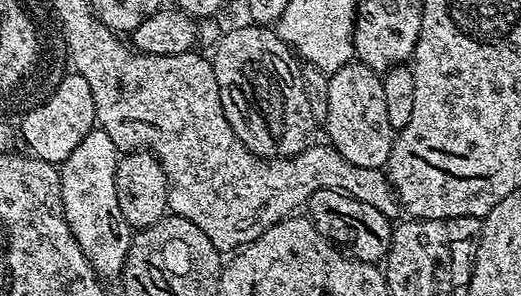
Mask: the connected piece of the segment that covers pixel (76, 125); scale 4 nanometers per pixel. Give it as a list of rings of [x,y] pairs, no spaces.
[[[69,74],[54,88],[54,93],[43,104],[27,107],[30,114],[26,119],[26,137],[21,143],[25,145],[39,160],[47,160],[58,166],[66,160],[77,144],[95,127],[94,99],[92,90],[83,76]]]

